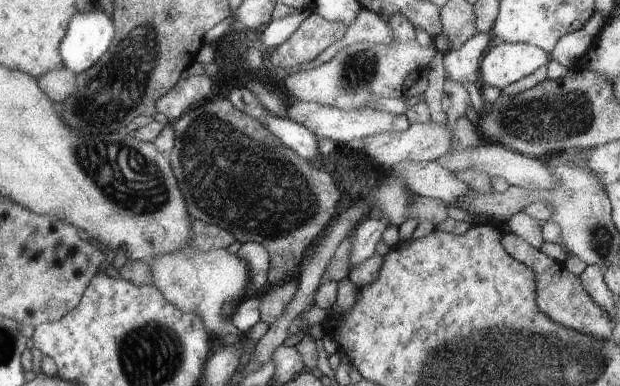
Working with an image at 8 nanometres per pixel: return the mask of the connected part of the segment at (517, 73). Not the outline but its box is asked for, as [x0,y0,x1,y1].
[479,42,549,92]

